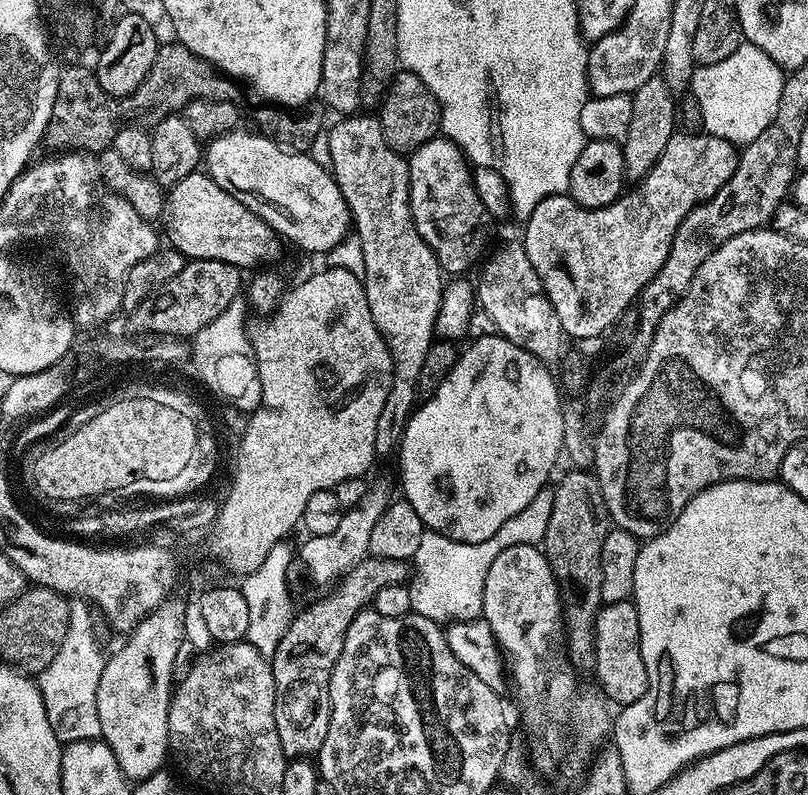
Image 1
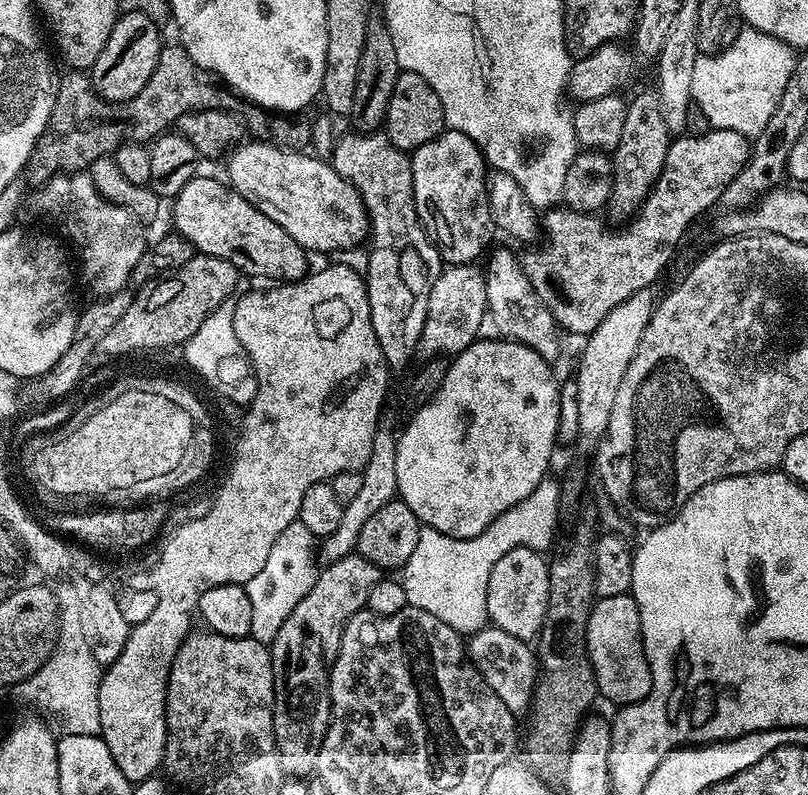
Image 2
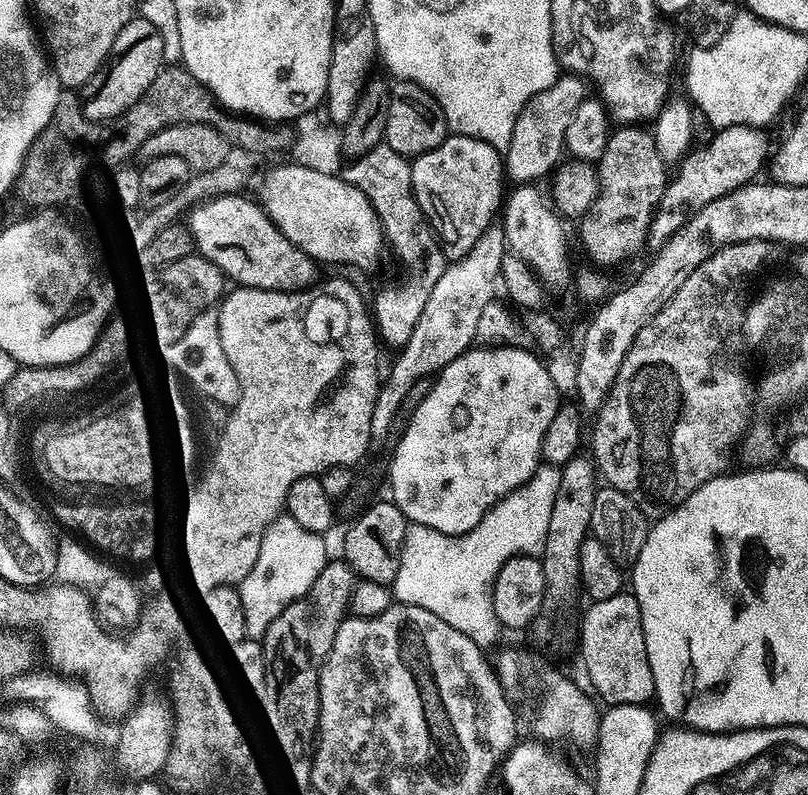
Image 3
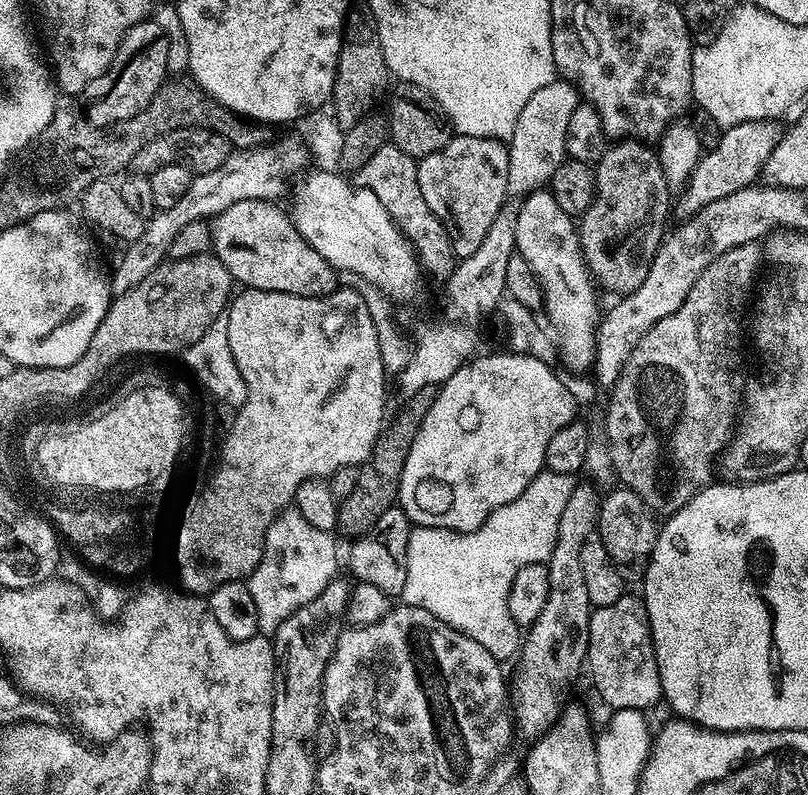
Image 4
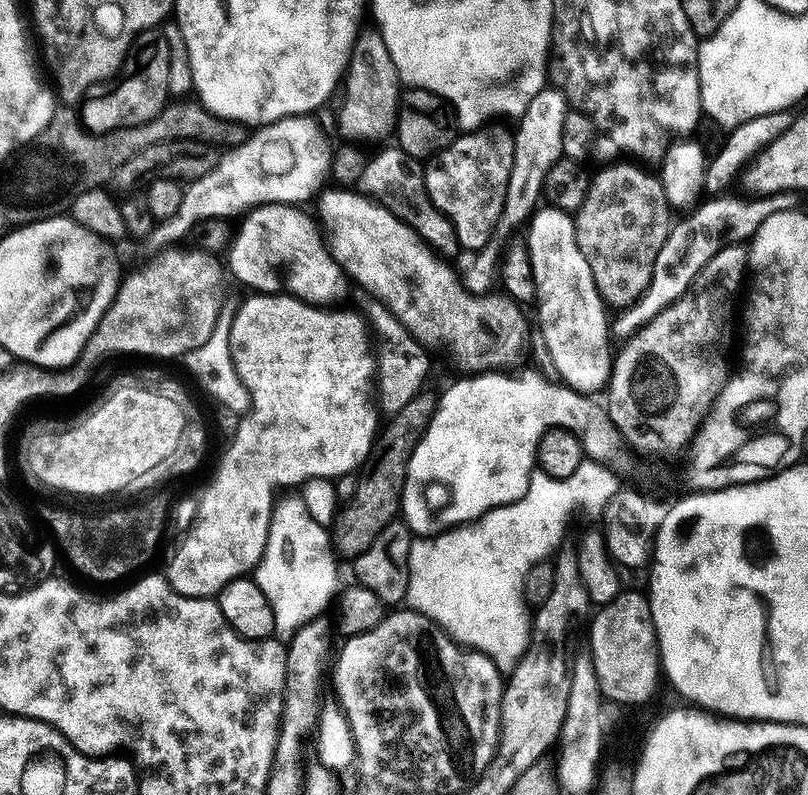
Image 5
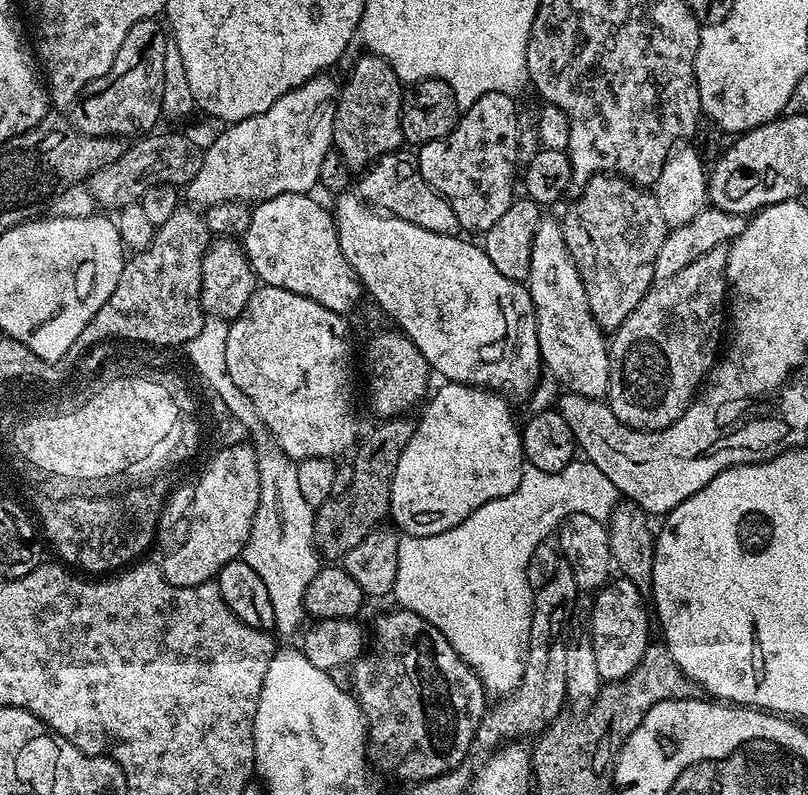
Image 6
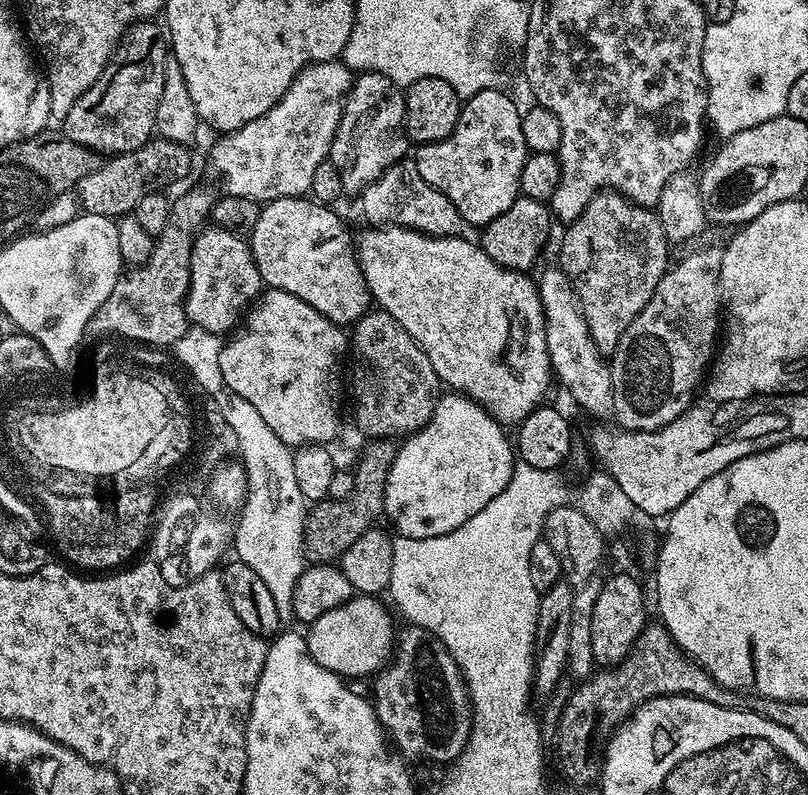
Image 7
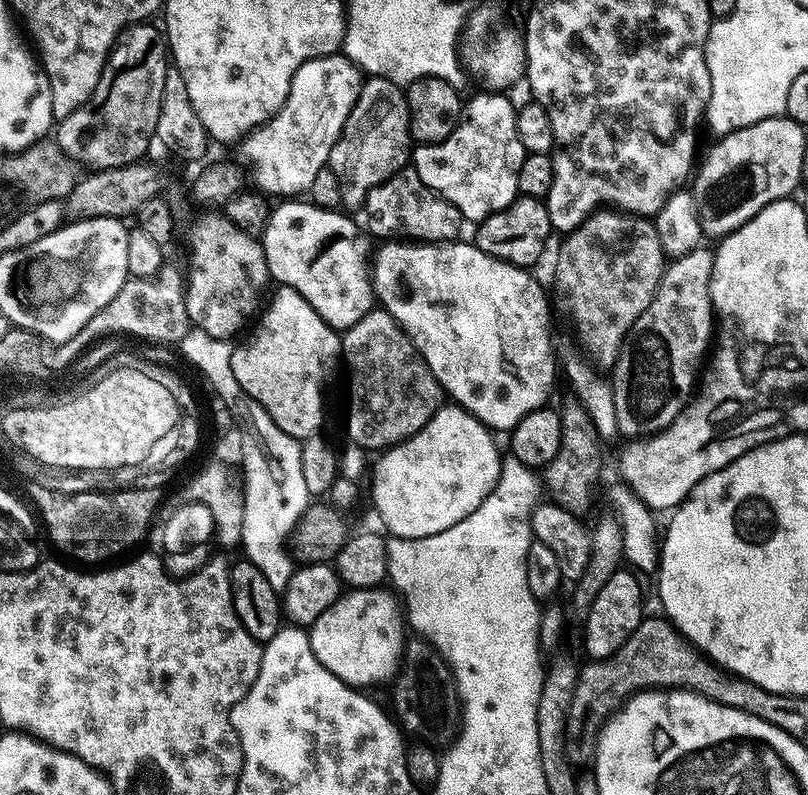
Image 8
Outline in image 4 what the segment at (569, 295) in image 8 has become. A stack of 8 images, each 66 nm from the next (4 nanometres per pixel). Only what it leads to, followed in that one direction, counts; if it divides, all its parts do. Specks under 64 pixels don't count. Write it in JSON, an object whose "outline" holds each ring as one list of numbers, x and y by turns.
{"outline":[[616,142,595,165,596,193,590,206,579,217,580,249,593,281,601,289,617,292,623,298,640,286,650,274,654,254,666,235,670,189,659,155,645,143]]}

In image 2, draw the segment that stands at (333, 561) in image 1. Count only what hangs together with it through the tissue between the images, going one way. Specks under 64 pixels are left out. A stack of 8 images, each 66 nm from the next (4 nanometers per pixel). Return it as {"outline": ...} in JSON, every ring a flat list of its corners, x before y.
{"outline":[[380,426,376,429,376,437,372,443,372,453,362,469,360,489,358,494,354,494,352,500,345,503,342,523,338,525,338,530,334,530,332,536,323,537,325,561,333,562,343,556,353,555,357,551,360,535,364,533,364,529,385,511,383,508,392,499,394,501,397,499,398,462,396,461,396,442,398,432,397,429,384,427]]}

